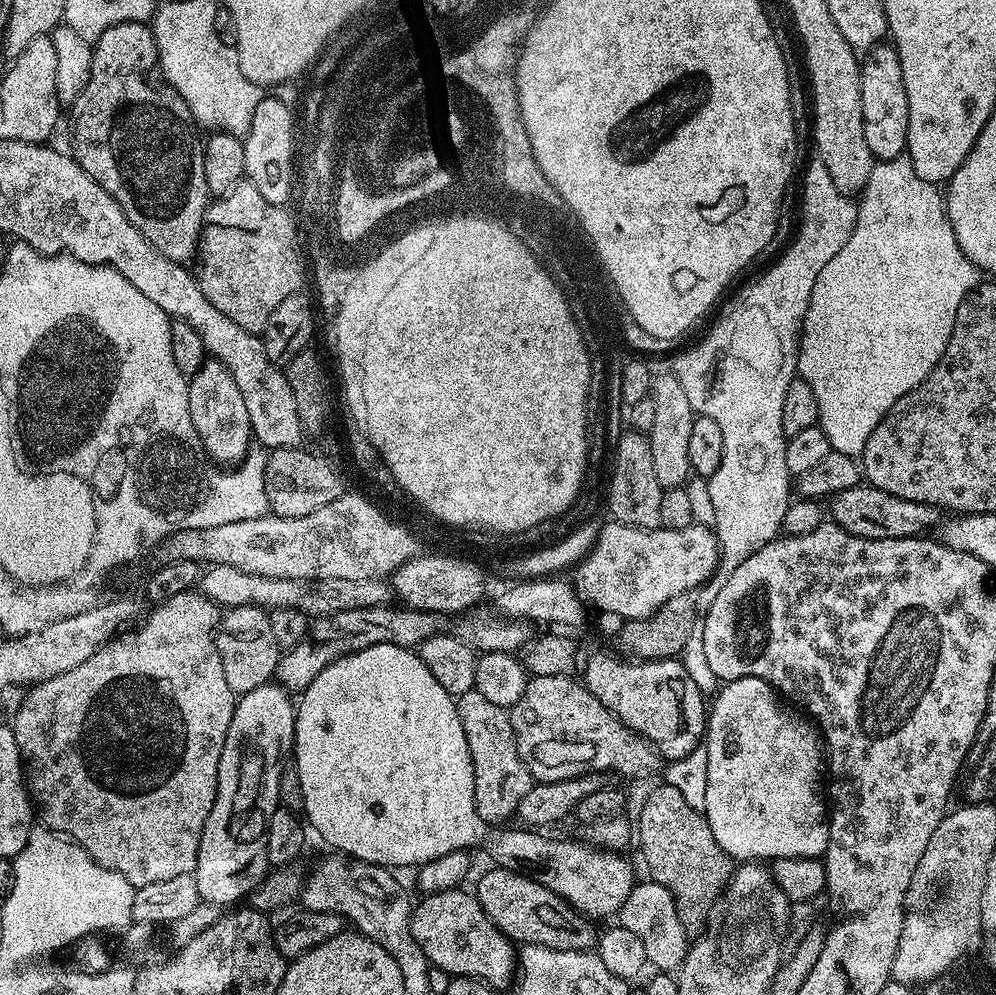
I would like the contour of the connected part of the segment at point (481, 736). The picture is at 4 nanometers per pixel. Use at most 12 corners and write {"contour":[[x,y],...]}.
{"contour":[[455,697],[476,815],[511,821],[533,778],[509,709]]}

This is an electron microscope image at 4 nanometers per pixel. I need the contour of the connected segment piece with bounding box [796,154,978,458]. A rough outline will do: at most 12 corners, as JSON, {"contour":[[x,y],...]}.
{"contour":[[873,163],[798,376],[855,458],[977,283],[941,189]]}

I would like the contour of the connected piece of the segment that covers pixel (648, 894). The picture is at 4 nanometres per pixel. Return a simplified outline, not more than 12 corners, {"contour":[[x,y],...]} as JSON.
{"contour":[[633,883],[618,924],[642,938],[651,967],[672,974],[690,933],[670,890]]}

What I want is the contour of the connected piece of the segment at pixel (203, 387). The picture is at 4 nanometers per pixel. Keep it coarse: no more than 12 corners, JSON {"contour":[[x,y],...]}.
{"contour":[[213,358],[188,380],[190,418],[220,466],[253,443],[246,402]]}

